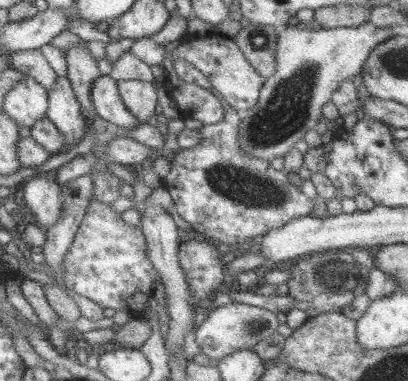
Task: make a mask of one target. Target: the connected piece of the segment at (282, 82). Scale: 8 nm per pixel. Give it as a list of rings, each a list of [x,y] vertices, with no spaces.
[[[292,22],[280,29],[279,34],[276,51],[277,71],[263,84],[258,104],[249,111],[242,112],[243,121],[238,135],[238,144],[247,155],[265,161],[283,158],[299,139],[304,139],[307,132],[314,130],[317,124],[321,123],[324,108],[334,99],[334,93],[342,87],[344,81],[362,73],[371,52],[391,37],[391,27],[379,28],[367,22],[361,27],[333,28],[329,33],[321,33],[317,30],[302,29],[300,24]]]

